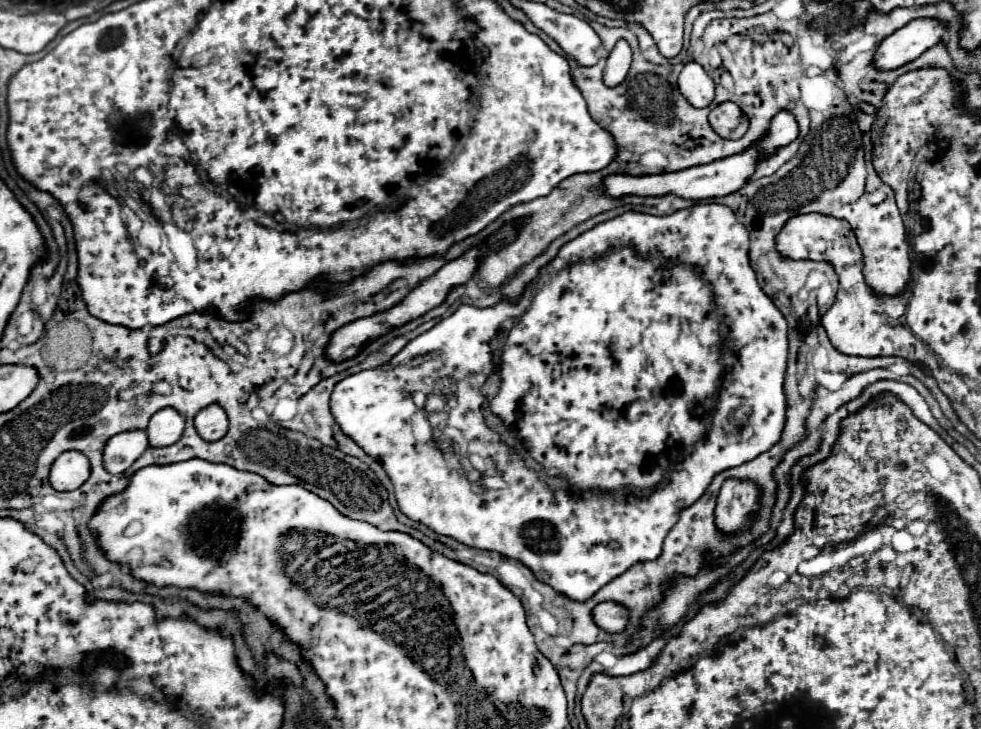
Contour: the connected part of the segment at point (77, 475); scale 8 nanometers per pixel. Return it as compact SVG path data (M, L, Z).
M79 451L61 453L49 473L49 483L57 491L75 491L89 479L89 459Z

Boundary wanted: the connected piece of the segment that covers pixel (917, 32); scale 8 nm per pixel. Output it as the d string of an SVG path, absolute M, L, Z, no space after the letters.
M915 19L893 35L885 37L875 51L873 67L879 71L893 71L905 63L915 61L923 51L937 45L945 29L931 19Z

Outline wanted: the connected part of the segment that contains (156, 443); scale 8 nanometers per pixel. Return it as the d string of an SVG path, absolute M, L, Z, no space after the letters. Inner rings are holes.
M167 407L157 411L147 427L147 437L151 447L167 447L179 441L185 427L185 419L175 409Z

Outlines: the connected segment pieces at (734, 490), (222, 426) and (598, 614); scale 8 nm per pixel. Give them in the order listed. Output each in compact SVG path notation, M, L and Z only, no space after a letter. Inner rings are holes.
M727 479L719 491L719 503L715 507L715 523L719 529L739 531L749 523L749 515L759 507L759 487L755 483Z
M209 405L195 415L195 429L205 441L219 441L229 429L225 411L219 405Z
M601 603L593 611L593 619L601 629L609 633L619 633L627 625L627 609L619 603Z

